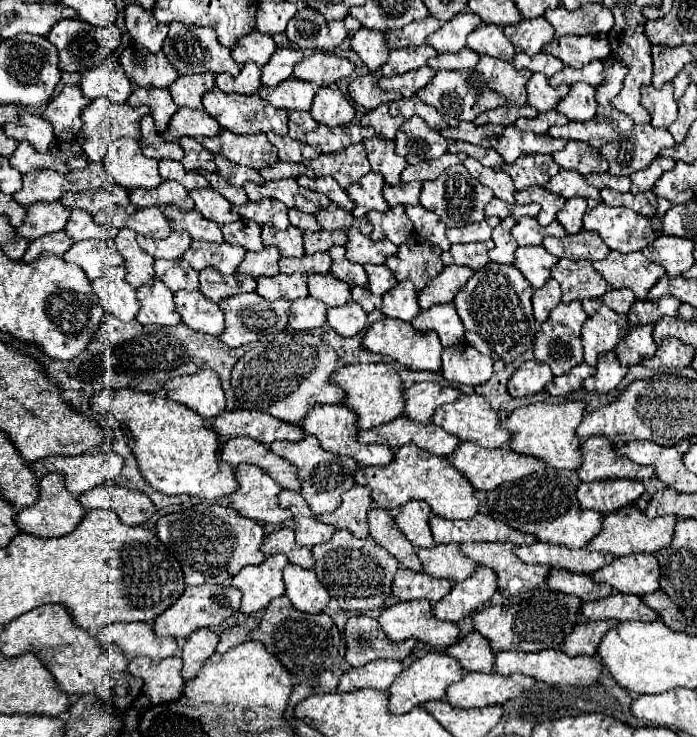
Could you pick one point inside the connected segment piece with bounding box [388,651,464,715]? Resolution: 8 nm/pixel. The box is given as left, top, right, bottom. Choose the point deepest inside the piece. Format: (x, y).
(427, 679)

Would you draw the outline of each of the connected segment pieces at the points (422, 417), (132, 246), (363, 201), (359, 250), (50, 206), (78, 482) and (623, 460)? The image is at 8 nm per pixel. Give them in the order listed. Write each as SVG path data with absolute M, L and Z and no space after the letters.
M414 383L406 389L406 409L404 415L412 417L414 421L428 423L436 411L436 407L444 403L452 403L460 397L460 389L456 387L442 387L438 383Z
M120 229L120 233L116 235L116 247L124 257L124 265L128 269L128 283L134 287L142 287L142 285L152 285L154 281L154 257L150 257L146 251L140 249L140 245L136 243L136 233L132 233L132 229Z
M372 171L366 173L364 177L360 177L356 183L352 183L348 187L348 193L356 203L352 215L354 217L364 217L372 209L376 209L376 211L390 209L390 205L382 197L382 187L384 187L382 175L380 173L372 173Z
M348 229L348 243L346 243L346 257L352 263L384 263L386 257L394 255L398 251L398 247L388 241L388 239L380 239L380 241L372 241L370 237L362 235L358 229Z
M60 201L54 203L34 203L28 207L28 215L24 223L18 227L20 237L34 241L40 235L62 231L70 217L70 209L64 207Z
M82 453L74 457L52 455L32 463L30 467L40 477L48 473L64 473L68 491L78 497L96 485L116 479L124 467L124 457L116 453Z
M590 437L582 443L582 467L578 475L582 481L600 481L600 479L638 479L646 481L654 477L654 467L636 465L628 457L616 455L616 447L608 437Z

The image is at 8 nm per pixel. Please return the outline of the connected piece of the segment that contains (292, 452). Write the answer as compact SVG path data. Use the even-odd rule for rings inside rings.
M308 435L302 441L276 441L270 445L274 453L280 453L280 457L290 459L294 465L298 465L298 477L302 483L302 497L308 501L312 513L330 513L336 509L342 499L340 495L354 487L354 473L360 469L360 465L346 455L336 455L326 449L322 449L320 441L314 435Z

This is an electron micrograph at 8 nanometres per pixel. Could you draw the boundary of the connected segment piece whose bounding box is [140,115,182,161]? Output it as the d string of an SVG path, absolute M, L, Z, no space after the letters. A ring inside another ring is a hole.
M144 115L140 119L140 131L142 131L142 139L140 139L140 147L142 153L146 157L152 159L172 159L172 161L180 161L182 159L182 147L178 141L164 141L164 137L156 131L154 127L154 119L150 115Z

